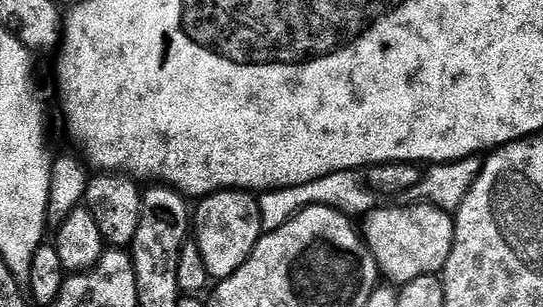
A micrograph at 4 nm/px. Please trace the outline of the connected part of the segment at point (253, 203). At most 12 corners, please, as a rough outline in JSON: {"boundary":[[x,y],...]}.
{"boundary":[[214,191],[193,211],[193,242],[212,280],[253,253],[261,225],[250,191]]}

